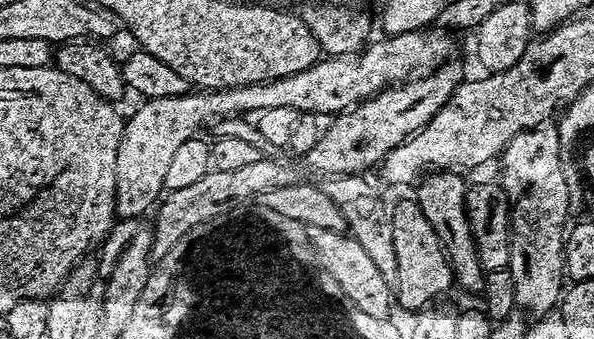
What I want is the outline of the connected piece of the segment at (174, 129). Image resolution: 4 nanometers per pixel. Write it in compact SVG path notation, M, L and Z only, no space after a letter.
M431 27L428 29L405 32L377 39L368 52L354 61L342 61L320 58L308 70L290 75L289 77L271 79L267 83L254 83L249 86L229 87L226 89L207 89L202 93L188 93L177 97L164 99L148 99L140 102L140 107L128 118L123 125L123 135L117 145L115 161L115 190L113 192L113 211L119 219L134 219L141 217L145 211L152 210L158 204L164 190L163 181L169 167L169 159L186 139L192 138L199 125L206 119L214 120L216 117L239 117L263 111L266 108L278 106L291 107L299 112L311 111L315 114L336 115L341 111L350 110L359 102L371 98L377 92L388 86L406 82L409 79L419 78L420 75L432 74L438 70L453 51L452 34L446 30Z

